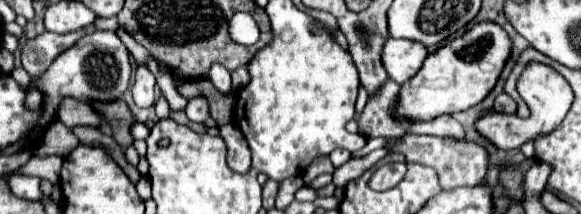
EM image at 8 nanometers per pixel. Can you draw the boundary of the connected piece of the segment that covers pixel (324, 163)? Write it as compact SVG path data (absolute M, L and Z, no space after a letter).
M323 155L323 157L317 157L307 169L305 169L305 173L303 173L303 181L307 183L307 181L311 181L311 179L315 179L317 175L321 175L321 173L333 173L333 163L331 163L331 159L327 157L327 155Z

